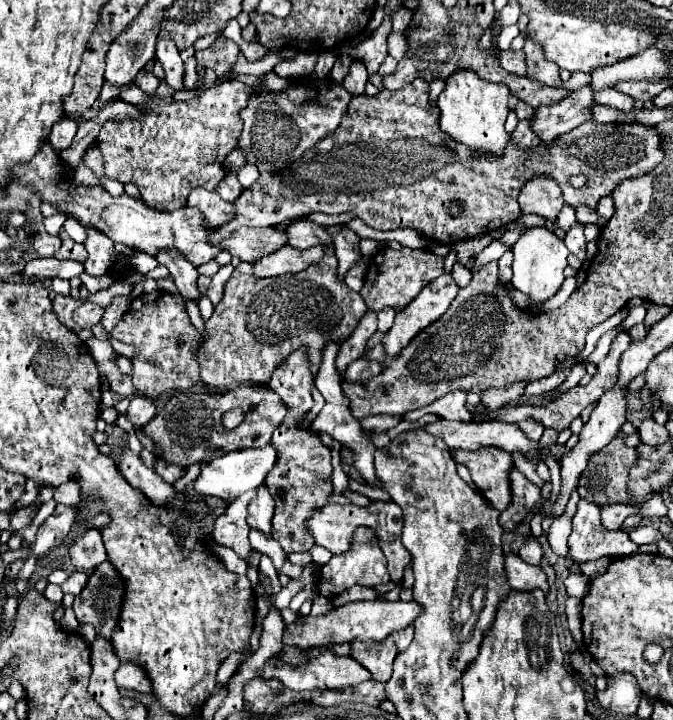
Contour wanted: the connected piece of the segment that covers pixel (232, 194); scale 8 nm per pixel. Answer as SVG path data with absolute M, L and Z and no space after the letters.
M234 173L226 175L226 177L220 181L220 185L216 187L216 193L218 193L224 201L236 201L236 197L238 197L242 191L244 191L244 187L240 185L240 181L236 179Z

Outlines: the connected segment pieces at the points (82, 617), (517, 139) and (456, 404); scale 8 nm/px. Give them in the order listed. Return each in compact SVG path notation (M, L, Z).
M104 561L88 579L84 591L74 599L74 613L80 623L92 623L100 635L110 639L118 625L124 583L110 561Z
M524 119L524 121L518 123L516 131L512 133L512 139L514 139L514 143L518 145L520 151L532 149L532 147L540 145L540 139L536 137L536 133L532 133L532 129L530 129L530 125L528 125L528 119Z
M462 389L450 391L444 397L440 397L438 401L434 401L432 405L404 414L403 419L405 421L416 421L426 414L434 413L434 415L440 415L442 419L458 419L458 421L471 422L474 420L474 415L468 413L468 409L464 405L464 397L466 397L466 391L462 391Z

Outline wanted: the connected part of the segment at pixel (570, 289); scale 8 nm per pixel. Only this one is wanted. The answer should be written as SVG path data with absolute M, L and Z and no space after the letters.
M577 276L566 278L558 293L543 303L544 311L554 310L563 305L577 288Z

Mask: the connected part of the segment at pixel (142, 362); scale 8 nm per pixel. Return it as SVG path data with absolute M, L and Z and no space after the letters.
M142 293L130 303L130 309L124 313L124 317L118 321L109 336L101 323L92 327L91 331L101 340L112 336L118 341L134 345L136 353L132 357L132 381L140 395L160 397L164 391L186 391L200 379L200 367L196 361L196 351L200 349L200 335L190 325L186 305L176 293Z

